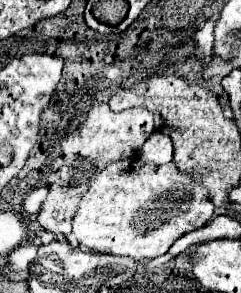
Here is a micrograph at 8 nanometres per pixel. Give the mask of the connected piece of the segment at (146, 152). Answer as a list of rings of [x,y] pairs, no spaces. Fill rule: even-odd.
[[[154,131],[144,143],[144,147],[140,149],[140,159],[144,163],[154,163],[154,165],[170,163],[172,161],[172,139],[160,131]]]

